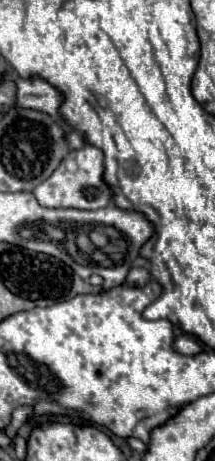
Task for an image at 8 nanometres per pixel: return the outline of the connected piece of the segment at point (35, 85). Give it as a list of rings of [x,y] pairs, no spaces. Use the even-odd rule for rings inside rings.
[[[17,78],[17,106],[39,110],[55,118],[61,102],[63,102],[61,92],[51,84],[47,84],[45,80]]]

